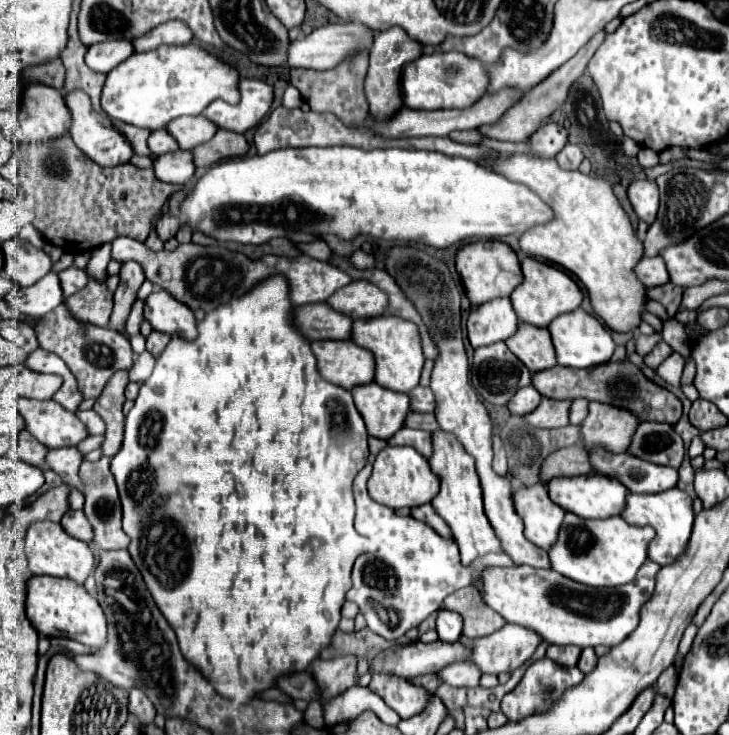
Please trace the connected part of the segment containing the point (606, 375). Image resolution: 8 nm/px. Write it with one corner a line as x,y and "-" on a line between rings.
629,359
623,361
609,361
591,369
567,369
567,367
553,367
545,369
533,375
533,387
547,399
557,401
575,401
575,399
587,399
587,401
599,401
607,405
615,405
619,409
631,411
639,421
657,421
657,423
669,423
675,425
683,413
681,401
667,389
655,385
651,379
643,375
643,371
633,365

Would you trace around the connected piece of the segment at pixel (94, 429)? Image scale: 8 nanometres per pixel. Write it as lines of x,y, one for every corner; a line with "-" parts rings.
77,411
77,417
83,421
89,435
103,435
105,423
95,411

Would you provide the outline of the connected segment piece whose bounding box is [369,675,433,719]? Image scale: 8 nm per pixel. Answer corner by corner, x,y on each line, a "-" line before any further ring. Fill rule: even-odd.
375,675
369,683
369,689
373,693
377,693
379,697
383,697
383,701
393,711
397,711
397,715
401,719
409,719
409,717
421,713
433,697
427,689
413,685
407,679
385,677
385,675

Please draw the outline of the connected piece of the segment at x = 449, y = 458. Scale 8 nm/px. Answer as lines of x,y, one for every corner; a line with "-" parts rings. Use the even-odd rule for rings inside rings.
445,431
433,433
433,455
429,459
429,465
431,465
431,471
441,481
441,491
435,495
431,505
437,511
437,515
451,527
455,543
459,545
459,551
461,551
463,565
469,567
475,559
487,553
503,553
499,539
483,511
483,499
481,499
479,477
475,471
475,461
463,449
463,445
459,445
455,435
445,433

